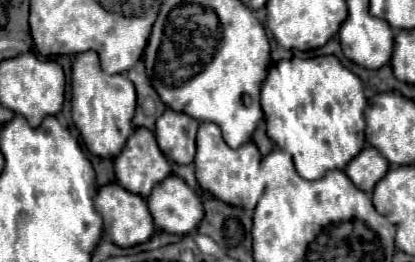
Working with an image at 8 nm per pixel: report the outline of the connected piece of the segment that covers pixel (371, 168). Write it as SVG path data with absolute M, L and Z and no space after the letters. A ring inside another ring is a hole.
M367 146L361 150L361 154L357 154L357 158L353 158L347 164L345 174L359 190L371 194L375 184L385 176L387 170L389 170L389 162L381 154L377 154L373 146Z

